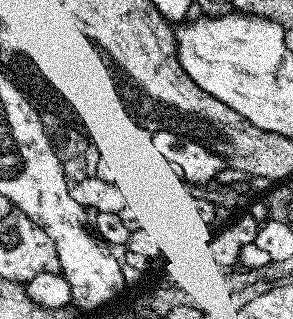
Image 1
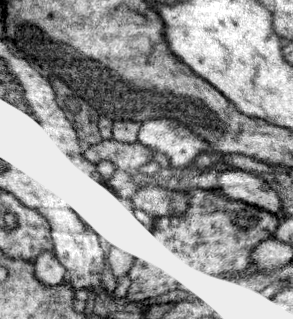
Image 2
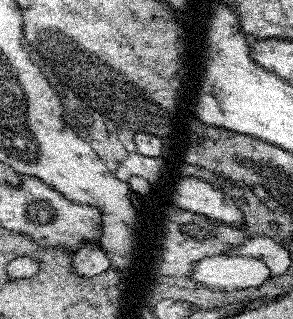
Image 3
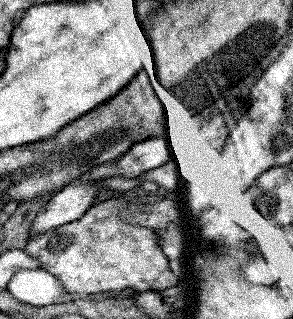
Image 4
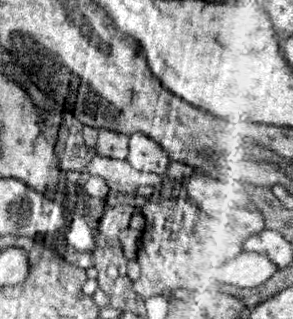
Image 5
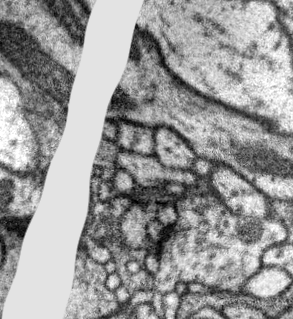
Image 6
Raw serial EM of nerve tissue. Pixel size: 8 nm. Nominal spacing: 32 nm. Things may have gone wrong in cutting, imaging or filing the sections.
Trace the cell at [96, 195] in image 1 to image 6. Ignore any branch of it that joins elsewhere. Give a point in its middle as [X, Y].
[151, 174]

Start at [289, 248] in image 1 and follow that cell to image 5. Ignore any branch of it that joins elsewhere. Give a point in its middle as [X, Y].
[269, 242]

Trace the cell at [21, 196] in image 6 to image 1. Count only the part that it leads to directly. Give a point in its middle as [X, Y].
[21, 250]

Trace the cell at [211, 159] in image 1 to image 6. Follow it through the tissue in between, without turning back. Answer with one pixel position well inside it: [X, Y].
[173, 150]

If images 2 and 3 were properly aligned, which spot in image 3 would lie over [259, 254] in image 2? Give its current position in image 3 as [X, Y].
[215, 269]

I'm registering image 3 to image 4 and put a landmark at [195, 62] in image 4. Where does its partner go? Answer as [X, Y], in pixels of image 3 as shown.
[124, 74]

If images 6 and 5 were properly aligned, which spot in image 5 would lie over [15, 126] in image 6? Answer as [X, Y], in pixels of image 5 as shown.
[27, 136]

